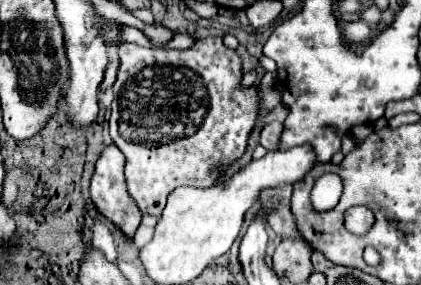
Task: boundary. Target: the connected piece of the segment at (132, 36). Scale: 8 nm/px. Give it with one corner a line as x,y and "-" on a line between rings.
120,26
120,30
124,32
124,36
120,36
120,42
136,42
136,44
140,44
140,46
150,46
148,38
146,38
138,28

